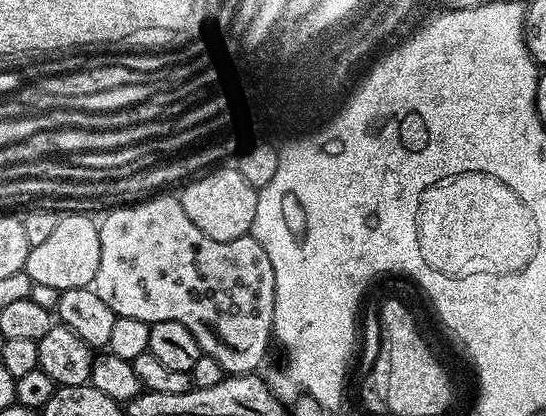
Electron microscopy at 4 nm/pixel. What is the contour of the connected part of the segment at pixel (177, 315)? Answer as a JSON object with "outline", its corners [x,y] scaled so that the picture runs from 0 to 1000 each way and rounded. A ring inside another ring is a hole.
{"outline":[[[277,474],[266,483],[255,483],[244,493],[227,498],[212,498],[192,510],[190,524],[179,536],[179,567],[183,570],[183,637],[176,647],[176,666],[170,675],[172,702],[176,714],[183,714],[183,724],[190,724],[190,733],[198,733],[198,743],[205,743],[214,762],[249,762],[249,772],[264,772],[266,776],[291,776],[293,772],[330,772],[330,781],[337,781],[352,800],[352,810],[359,810],[359,820],[366,829],[372,853],[385,853],[396,868],[403,868],[408,894],[414,901],[456,901],[474,889],[473,880],[487,863],[487,841],[498,827],[498,798],[502,793],[502,716],[505,714],[505,666],[498,656],[498,627],[491,627],[491,608],[484,608],[478,582],[467,575],[463,563],[452,560],[441,565],[436,575],[390,575],[375,565],[366,550],[359,550],[359,541],[352,541],[352,531],[344,522],[344,512],[337,512],[332,486],[324,476],[319,478],[289,478],[297,474]]]}

